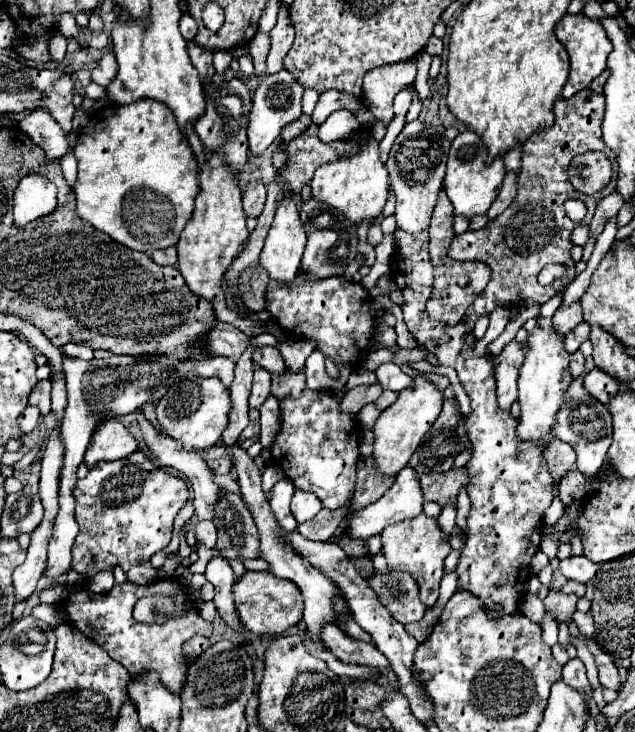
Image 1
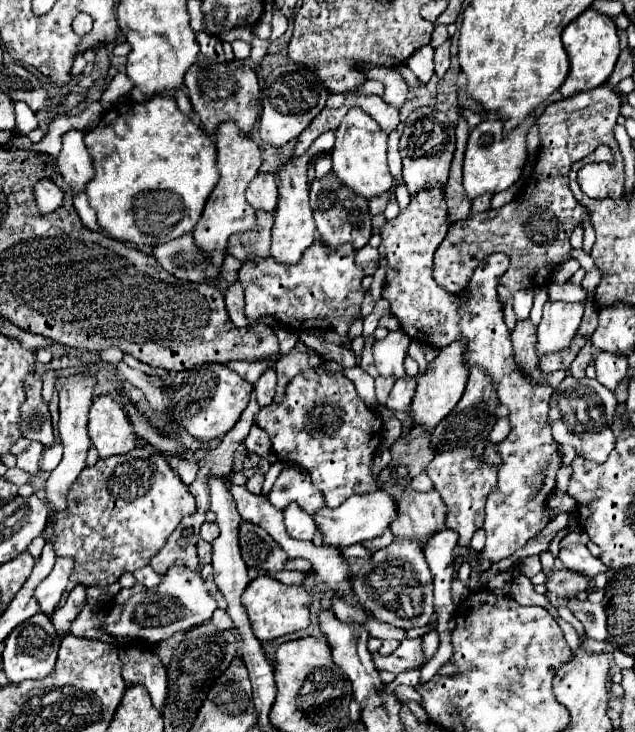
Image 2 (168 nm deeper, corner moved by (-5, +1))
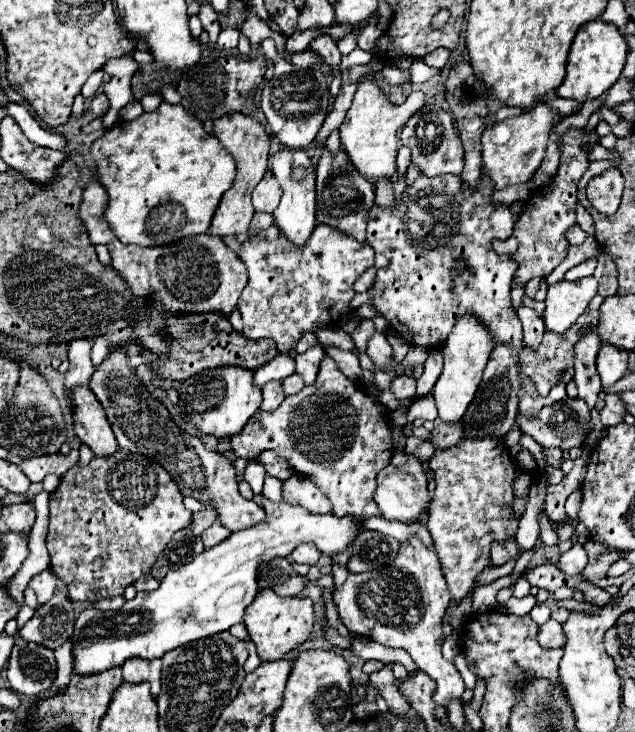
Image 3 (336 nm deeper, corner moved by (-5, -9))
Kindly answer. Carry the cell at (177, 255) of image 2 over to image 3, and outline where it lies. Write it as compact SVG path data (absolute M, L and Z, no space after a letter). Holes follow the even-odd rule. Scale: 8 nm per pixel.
M91 182L83 190L83 204L79 208L79 214L87 226L91 242L105 244L109 248L113 258L113 268L121 274L123 280L127 280L133 298L147 302L145 308L135 310L137 320L147 324L147 326L133 328L133 338L139 342L141 348L147 348L157 356L169 354L167 348L169 340L163 338L163 334L167 334L165 312L173 316L195 314L195 312L221 312L223 316L229 316L229 312L235 310L237 300L247 284L247 268L237 258L237 254L223 244L219 236L211 236L211 234L187 236L173 244L155 246L155 248L125 246L123 242L117 240L117 236L113 236L109 224L103 218L107 198L109 196L105 188L99 182Z

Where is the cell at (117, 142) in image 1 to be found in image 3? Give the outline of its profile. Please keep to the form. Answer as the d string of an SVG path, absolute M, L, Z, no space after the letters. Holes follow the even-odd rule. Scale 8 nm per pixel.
M161 102L153 112L143 112L137 120L119 120L113 124L113 128L93 144L91 156L97 166L97 178L109 192L105 220L123 244L137 246L163 246L183 236L205 234L221 196L231 188L237 172L233 156L225 152L219 140L205 132L203 124L189 116L183 106L169 102Z

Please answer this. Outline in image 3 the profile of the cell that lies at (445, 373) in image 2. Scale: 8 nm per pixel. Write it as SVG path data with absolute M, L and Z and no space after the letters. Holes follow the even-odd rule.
M467 314L457 320L457 324L453 326L453 332L449 334L445 348L443 348L443 356L445 356L443 374L439 376L439 380L433 388L433 398L437 402L439 418L443 422L461 420L461 416L469 408L469 404L481 384L481 376L485 370L485 364L489 362L493 348L495 348L495 340L491 336L491 332L487 332L487 328L477 320L477 316Z

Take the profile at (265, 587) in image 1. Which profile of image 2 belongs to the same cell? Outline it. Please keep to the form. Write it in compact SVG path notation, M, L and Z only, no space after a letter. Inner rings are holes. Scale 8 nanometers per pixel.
M257 576L249 582L243 596L243 606L249 614L253 634L265 642L273 640L297 630L303 630L309 626L309 606L311 606L311 594L305 590L305 586L287 586L275 578L269 576Z

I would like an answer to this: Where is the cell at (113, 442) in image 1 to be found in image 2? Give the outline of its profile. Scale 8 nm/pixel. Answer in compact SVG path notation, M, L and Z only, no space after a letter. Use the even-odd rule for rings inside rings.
M97 396L89 412L89 438L99 452L99 458L125 454L137 446L129 416L121 404L109 396Z

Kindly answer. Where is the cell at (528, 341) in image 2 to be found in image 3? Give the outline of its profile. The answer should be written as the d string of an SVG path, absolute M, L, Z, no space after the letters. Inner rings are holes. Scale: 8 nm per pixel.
M521 306L517 310L517 316L523 324L523 344L529 348L537 348L541 344L543 334L545 334L543 316L539 312L535 312L533 308L527 308L527 306Z

